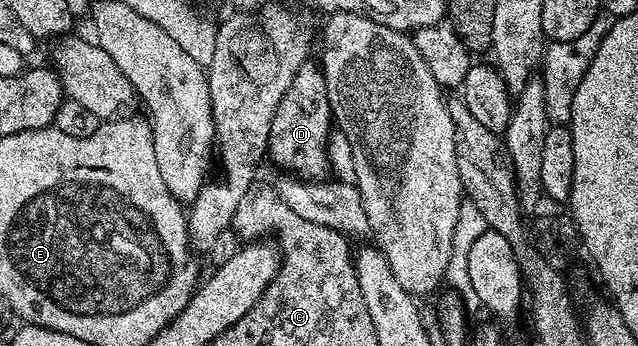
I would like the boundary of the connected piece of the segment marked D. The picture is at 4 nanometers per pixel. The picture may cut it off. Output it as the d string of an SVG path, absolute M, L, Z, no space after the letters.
M306 60L298 68L290 88L286 88L286 96L282 96L282 104L278 104L278 112L274 112L274 120L270 124L268 137L267 157L272 157L276 166L281 166L281 171L305 180L320 180L325 177L328 170L328 154L324 149L328 146L328 126L333 125L332 109L328 103L328 93L324 90L324 71L315 61Z

